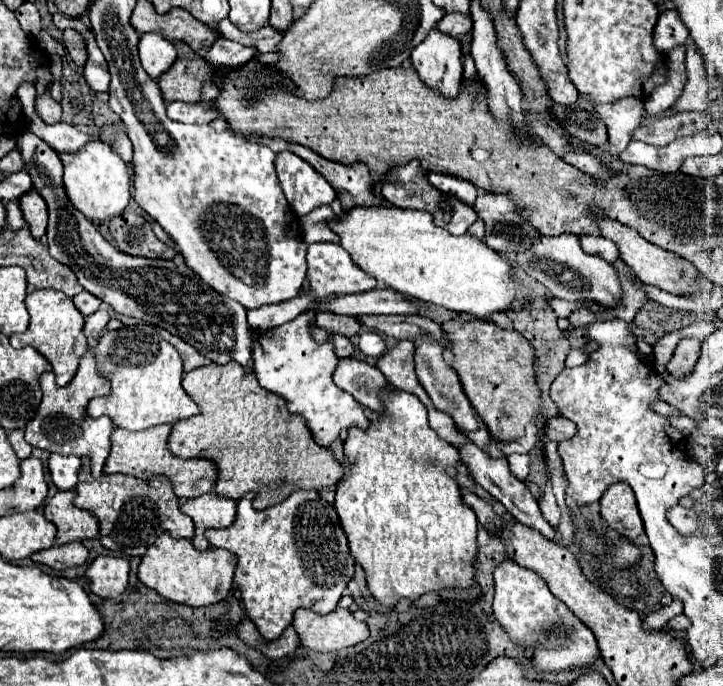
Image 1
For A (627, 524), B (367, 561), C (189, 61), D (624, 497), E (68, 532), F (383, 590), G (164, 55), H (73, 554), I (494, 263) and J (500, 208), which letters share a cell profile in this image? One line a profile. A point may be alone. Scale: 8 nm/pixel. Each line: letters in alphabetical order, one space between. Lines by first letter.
A D
B F
C
E
G
H
I
J

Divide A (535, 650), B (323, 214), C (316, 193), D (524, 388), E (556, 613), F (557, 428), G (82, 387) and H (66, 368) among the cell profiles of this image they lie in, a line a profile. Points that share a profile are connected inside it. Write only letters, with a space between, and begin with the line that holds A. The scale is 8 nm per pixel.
A E
B
C
D
F
G
H

